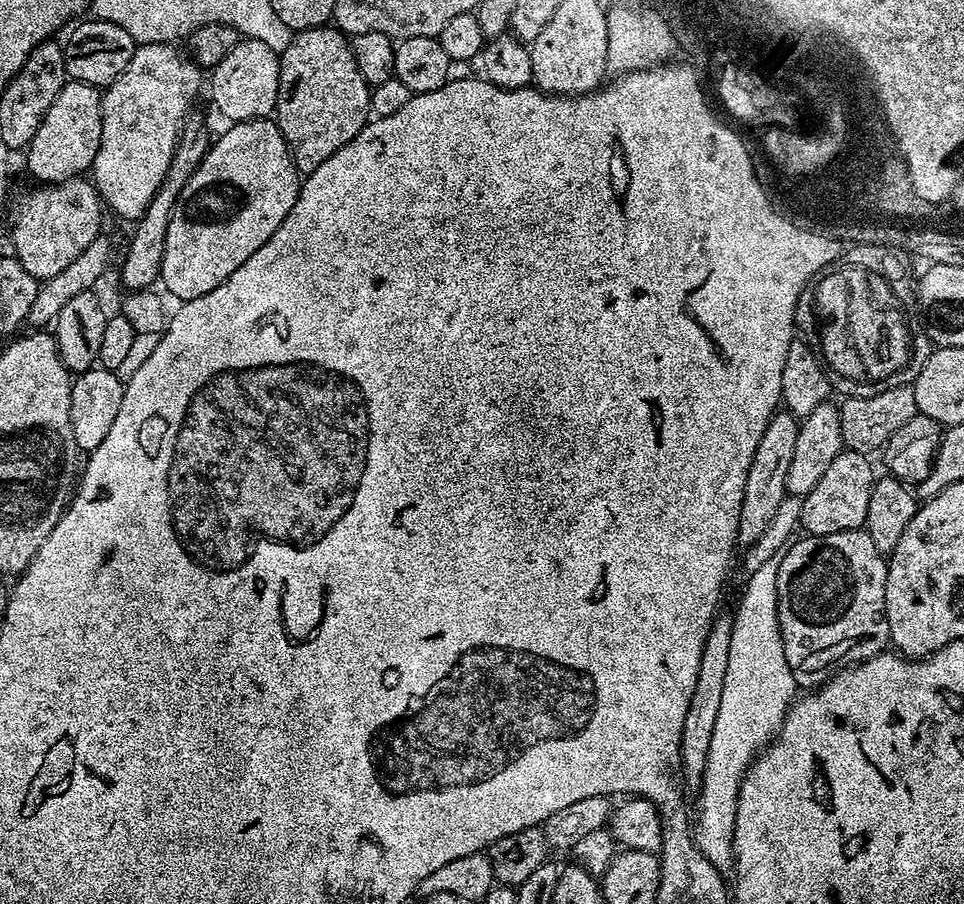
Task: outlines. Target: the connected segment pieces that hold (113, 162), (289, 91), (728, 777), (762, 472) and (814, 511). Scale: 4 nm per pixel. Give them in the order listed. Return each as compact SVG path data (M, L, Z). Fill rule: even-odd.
M175 43L139 45L134 58L130 58L130 66L126 66L115 82L107 85L102 92L102 142L98 146L90 176L101 201L107 207L109 204L118 215L125 216L129 222L143 216L154 194L162 186L180 137L180 129L193 111L192 103L200 92L200 65L185 53L184 57L176 48L179 47Z
M335 26L308 28L293 35L290 46L279 53L280 73L278 74L278 102L274 119L280 133L286 138L292 161L297 170L307 174L318 170L330 154L338 154L350 138L354 138L367 126L372 110L372 88L362 78L358 62L352 53L349 37Z
M775 556L768 559L758 570L754 570L754 574L747 577L748 585L740 596L740 605L734 608L730 634L730 662L726 665L726 682L722 685L722 703L718 706L718 718L714 722L714 734L710 738L710 754L706 757L706 774L702 778L702 790L698 794L700 809L694 812L696 848L721 874L731 873L734 868L732 835L736 825L740 784L744 781L744 775L753 760L775 737L782 726L784 715L792 707L794 697L797 695L798 681L794 678L790 662L786 662L786 650L782 646L782 634L778 626L779 565L780 556Z
M787 410L777 411L766 426L766 434L762 434L762 442L758 442L758 450L754 450L754 462L750 462L750 474L746 474L746 494L742 494L742 514L738 518L737 545L747 546L758 538L766 526L770 526L770 518L782 506L786 490L786 470L790 470L790 461L794 458L794 442L798 442L800 420Z
M845 450L830 462L830 467L814 485L814 490L806 494L800 502L800 528L809 536L838 534L842 530L864 528L866 510L870 510L870 490L874 483L872 464L863 452Z

